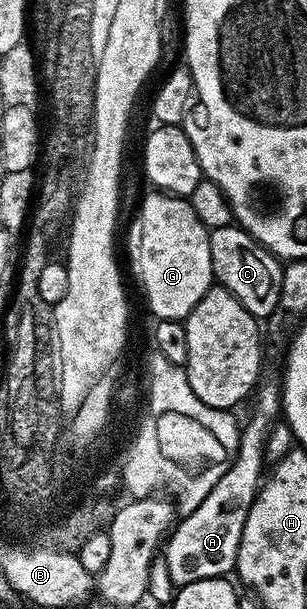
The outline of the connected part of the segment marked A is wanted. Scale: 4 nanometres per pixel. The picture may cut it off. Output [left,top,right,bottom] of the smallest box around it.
[163,377,282,588]

